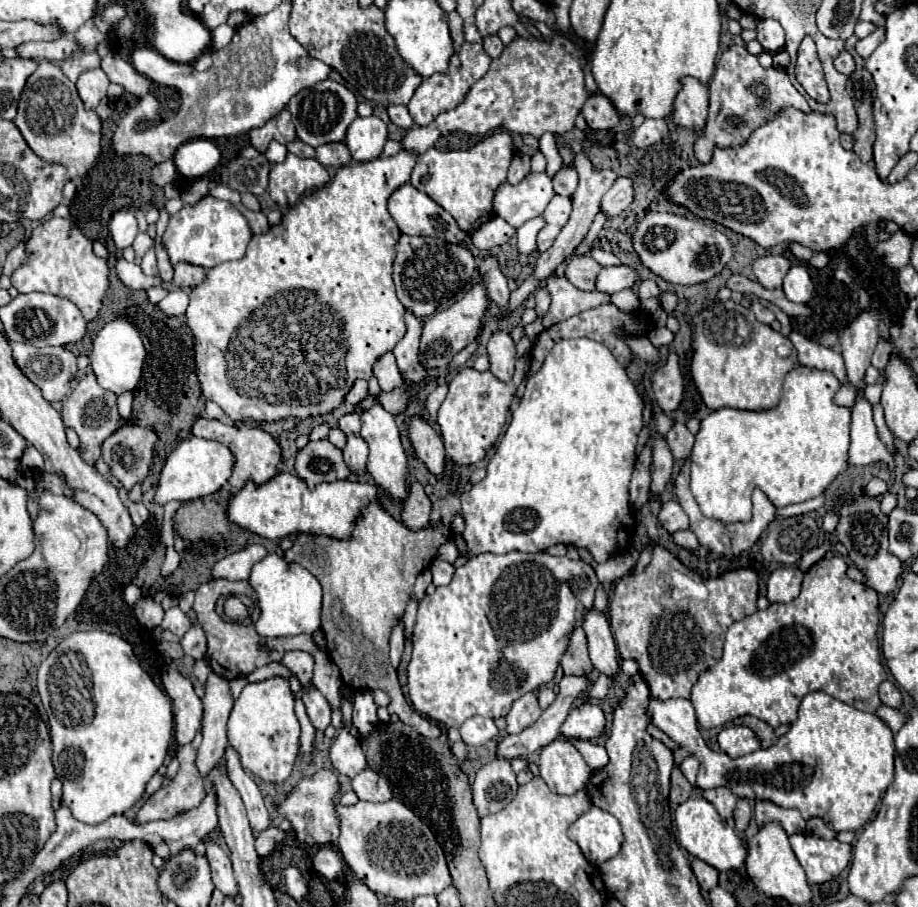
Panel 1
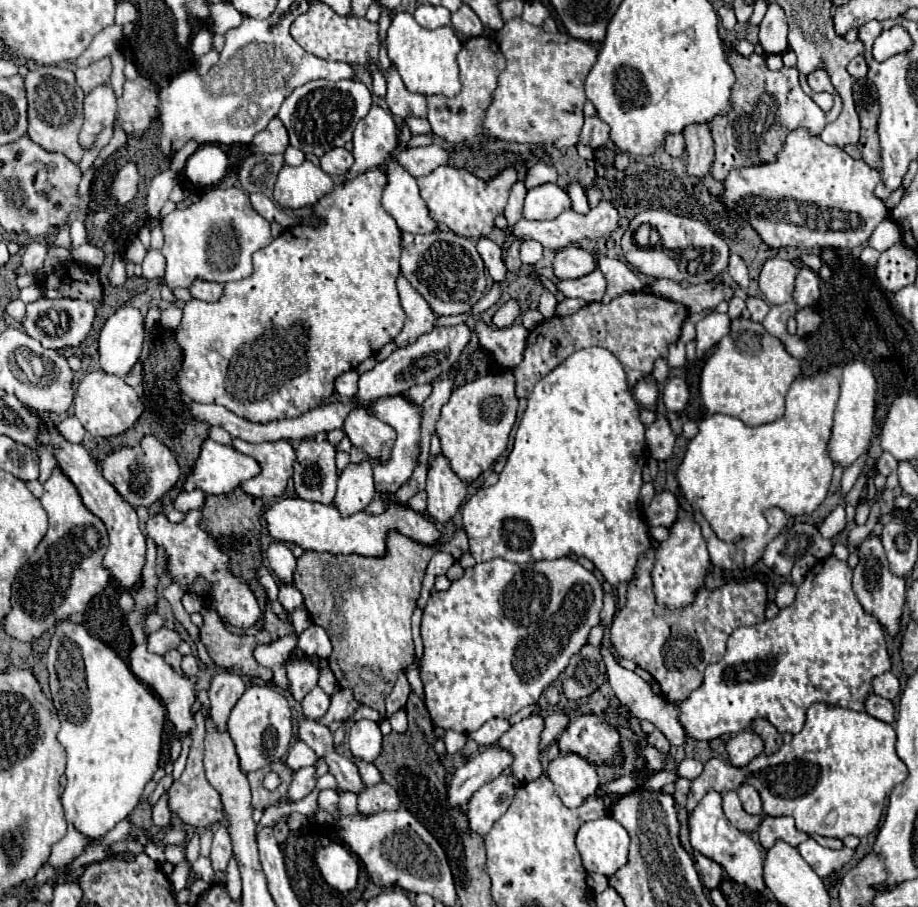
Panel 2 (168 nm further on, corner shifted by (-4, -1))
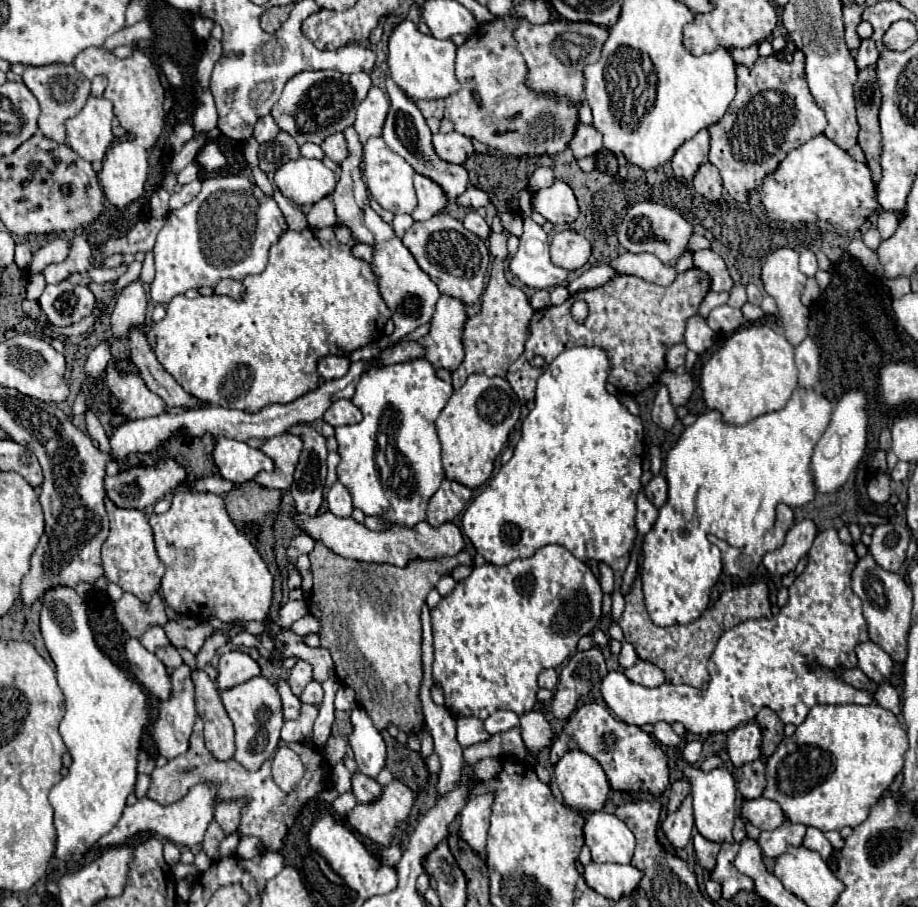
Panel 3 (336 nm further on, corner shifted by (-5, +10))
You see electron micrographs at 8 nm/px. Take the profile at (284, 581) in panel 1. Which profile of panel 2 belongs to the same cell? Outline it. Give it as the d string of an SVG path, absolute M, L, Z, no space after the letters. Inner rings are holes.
M279 582L279 596L277 596L279 604L283 606L283 610L287 612L287 616L291 616L297 608L303 606L305 596L301 594L301 590L297 590L293 584L287 582Z

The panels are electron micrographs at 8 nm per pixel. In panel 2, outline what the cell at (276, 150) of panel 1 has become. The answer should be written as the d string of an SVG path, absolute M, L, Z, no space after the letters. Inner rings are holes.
M287 146L287 148L285 148L283 158L285 158L285 162L287 162L289 166L299 166L299 164L305 160L303 152L297 150L297 148L293 148L293 146Z

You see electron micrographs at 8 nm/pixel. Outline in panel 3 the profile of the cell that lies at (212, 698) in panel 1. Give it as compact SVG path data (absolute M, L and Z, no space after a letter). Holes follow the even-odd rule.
M228 651L220 657L218 663L218 689L230 689L234 685L240 685L252 677L260 675L258 663L244 651Z

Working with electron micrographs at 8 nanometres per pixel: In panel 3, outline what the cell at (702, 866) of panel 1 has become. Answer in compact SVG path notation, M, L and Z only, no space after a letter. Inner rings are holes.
M698 833L692 841L694 841L694 849L696 849L698 863L700 863L704 869L712 871L714 865L716 865L716 855L718 855L718 851L720 851L720 843L712 843L712 841L704 839L700 833Z

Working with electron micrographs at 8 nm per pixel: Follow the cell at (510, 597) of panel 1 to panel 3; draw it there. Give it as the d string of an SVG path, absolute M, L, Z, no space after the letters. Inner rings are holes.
M544 545L540 547L534 555L526 557L526 559L514 559L508 565L482 565L482 567L474 567L474 571L470 573L470 577L466 577L462 583L456 585L456 589L444 597L440 601L440 605L432 611L432 629L434 629L434 681L444 689L444 699L446 699L446 707L456 715L456 717L478 717L478 719L486 719L488 715L494 713L494 709L508 709L514 711L516 715L524 715L528 711L532 711L534 703L536 703L536 693L538 693L538 673L542 669L548 667L558 667L562 665L562 661L566 661L574 651L576 651L576 643L580 641L580 637L588 635L594 625L600 619L600 607L602 607L602 589L598 579L592 575L590 567L582 561L578 561L568 549L560 547L560 545Z

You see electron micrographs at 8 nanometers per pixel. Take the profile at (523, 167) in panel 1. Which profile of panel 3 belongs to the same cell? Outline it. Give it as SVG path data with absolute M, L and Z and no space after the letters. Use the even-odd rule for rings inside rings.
M491 233L488 239L488 249L494 255L494 269L490 273L490 281L484 289L484 295L480 299L480 311L466 321L464 329L464 351L466 357L458 365L458 369L452 371L452 387L458 389L472 373L482 373L486 377L504 377L508 367L522 355L524 343L530 337L528 325L534 315L534 309L526 297L526 293L520 287L514 287L504 277L504 261L508 257L506 249L508 233Z

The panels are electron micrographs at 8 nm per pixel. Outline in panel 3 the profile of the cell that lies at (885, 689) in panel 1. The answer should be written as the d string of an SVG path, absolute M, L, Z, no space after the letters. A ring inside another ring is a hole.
M872 641L858 643L856 647L858 667L874 683L888 683L892 677L892 659Z

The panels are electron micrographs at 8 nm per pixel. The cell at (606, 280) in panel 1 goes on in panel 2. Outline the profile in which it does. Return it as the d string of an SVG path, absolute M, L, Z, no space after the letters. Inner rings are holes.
M593 270L591 274L577 278L577 280L559 280L557 288L567 296L567 298L583 298L587 304L591 302L601 302L605 294L605 276L601 270Z

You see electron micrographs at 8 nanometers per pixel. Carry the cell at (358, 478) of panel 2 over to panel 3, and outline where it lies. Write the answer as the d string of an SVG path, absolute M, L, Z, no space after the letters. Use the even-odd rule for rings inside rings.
M334 483L328 493L328 511L336 517L350 517L352 515L352 497L342 483Z

